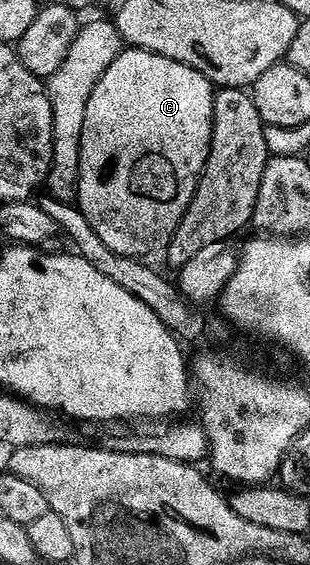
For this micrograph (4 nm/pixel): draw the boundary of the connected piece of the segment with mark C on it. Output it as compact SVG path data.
M125 48L86 104L78 205L106 248L143 259L172 239L212 147L216 94L202 72L149 50Z

